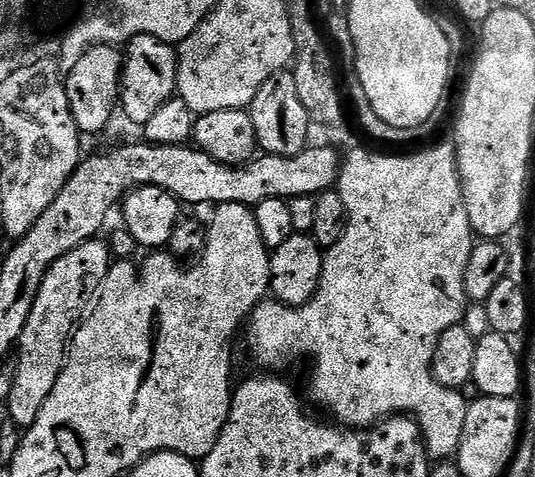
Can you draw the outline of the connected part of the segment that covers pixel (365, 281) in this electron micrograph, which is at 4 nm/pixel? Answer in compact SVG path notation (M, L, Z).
M451 145L448 146L436 146L433 150L420 150L417 154L375 154L372 150L352 150L347 155L346 153L342 158L342 165L340 168L340 180L338 183L338 189L342 196L342 204L346 204L348 209L348 223L344 229L344 235L342 240L338 240L338 244L327 247L324 256L324 267L322 268L322 280L318 284L318 292L314 297L306 304L301 306L285 306L283 302L275 300L265 300L260 302L252 309L251 318L246 322L246 334L248 330L248 346L256 353L256 358L264 366L269 366L269 371L280 372L283 366L288 366L291 362L296 362L299 358L309 358L312 361L312 379L308 382L308 394L321 406L324 410L329 410L333 414L335 421L344 428L371 428L386 418L393 416L411 416L420 423L420 429L424 431L424 444L428 447L428 457L432 460L452 460L455 459L458 448L462 444L462 428L466 428L466 412L468 411L469 399L463 398L463 393L460 390L451 390L446 388L442 384L438 384L438 380L434 376L432 371L432 365L434 364L434 352L438 349L438 340L442 340L442 332L446 332L446 328L454 328L461 325L464 321L464 311L469 305L469 298L467 292L464 290L464 277L466 276L467 264L470 261L472 249L474 247L474 235L472 232L472 225L470 224L470 216L466 212L466 200L464 199L464 189L460 183L460 169L456 163L456 152Z

